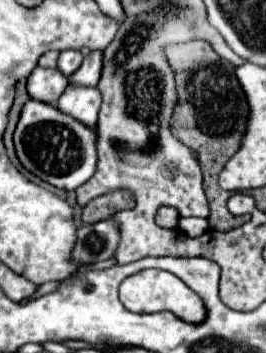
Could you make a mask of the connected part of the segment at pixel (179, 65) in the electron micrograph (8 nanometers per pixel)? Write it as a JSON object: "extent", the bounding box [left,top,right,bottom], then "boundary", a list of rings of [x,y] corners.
{"extent":[166,41,250,231],"boundary":[[[190,41],[190,43],[182,43],[182,45],[168,45],[166,47],[166,55],[170,61],[170,67],[176,73],[176,89],[178,89],[178,103],[176,103],[176,111],[172,117],[172,133],[184,143],[188,145],[200,165],[202,165],[202,173],[204,173],[204,191],[210,203],[210,229],[214,231],[230,231],[236,229],[238,225],[244,225],[246,221],[250,221],[250,215],[232,215],[228,211],[228,207],[224,205],[226,197],[224,197],[224,189],[220,189],[218,185],[218,173],[222,171],[222,167],[226,165],[226,161],[238,151],[238,145],[242,143],[244,131],[246,131],[246,117],[250,113],[248,105],[246,105],[246,95],[242,93],[242,87],[238,85],[238,79],[234,77],[234,65],[228,63],[226,59],[222,59],[206,41]]]}

